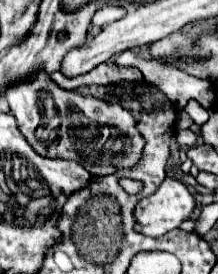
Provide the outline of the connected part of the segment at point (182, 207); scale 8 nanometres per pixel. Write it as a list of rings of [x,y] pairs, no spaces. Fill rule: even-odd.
[[[166,177],[152,195],[136,203],[136,229],[148,237],[160,237],[176,229],[192,211],[194,197],[188,187]]]

